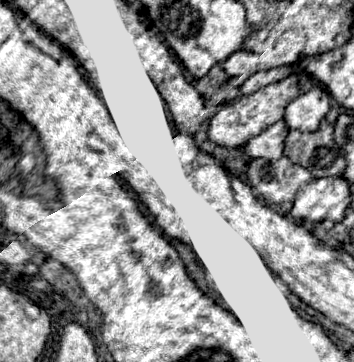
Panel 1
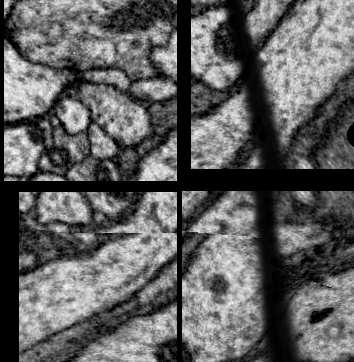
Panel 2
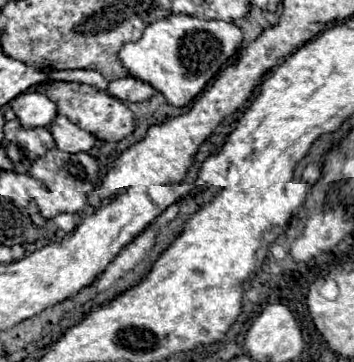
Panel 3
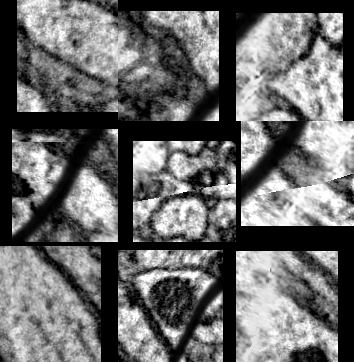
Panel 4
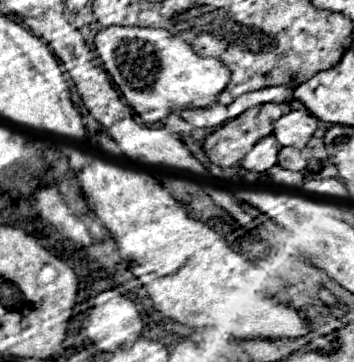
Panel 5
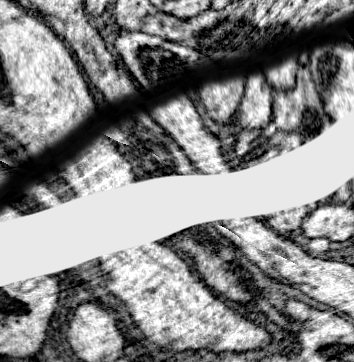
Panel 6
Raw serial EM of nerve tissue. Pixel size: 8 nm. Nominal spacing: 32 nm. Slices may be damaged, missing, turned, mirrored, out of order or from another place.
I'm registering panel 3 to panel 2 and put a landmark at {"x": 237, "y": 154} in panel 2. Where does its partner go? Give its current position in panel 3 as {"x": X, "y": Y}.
{"x": 187, "y": 172}

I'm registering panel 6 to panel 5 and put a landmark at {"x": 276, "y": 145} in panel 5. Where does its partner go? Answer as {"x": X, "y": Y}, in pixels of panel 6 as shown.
{"x": 266, "y": 84}

